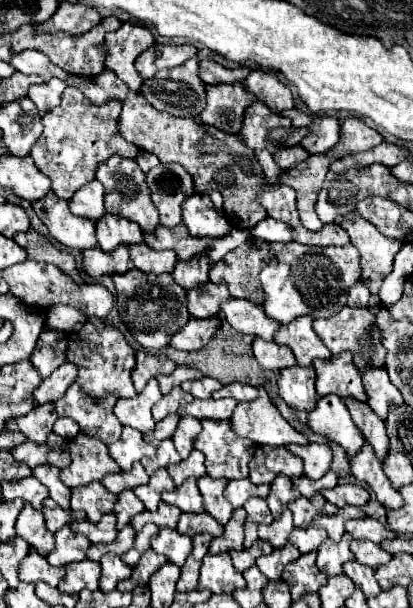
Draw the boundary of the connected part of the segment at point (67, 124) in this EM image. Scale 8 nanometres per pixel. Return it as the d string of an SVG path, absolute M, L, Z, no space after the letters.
M68 86L62 94L62 102L42 116L44 132L36 140L36 146L32 146L30 156L34 158L38 170L52 180L52 192L58 198L70 200L80 186L94 180L96 166L104 162L108 156L112 154L120 154L126 158L138 156L140 150L120 136L118 120L108 116L108 104L122 104L122 102L110 100L96 106L78 88Z

